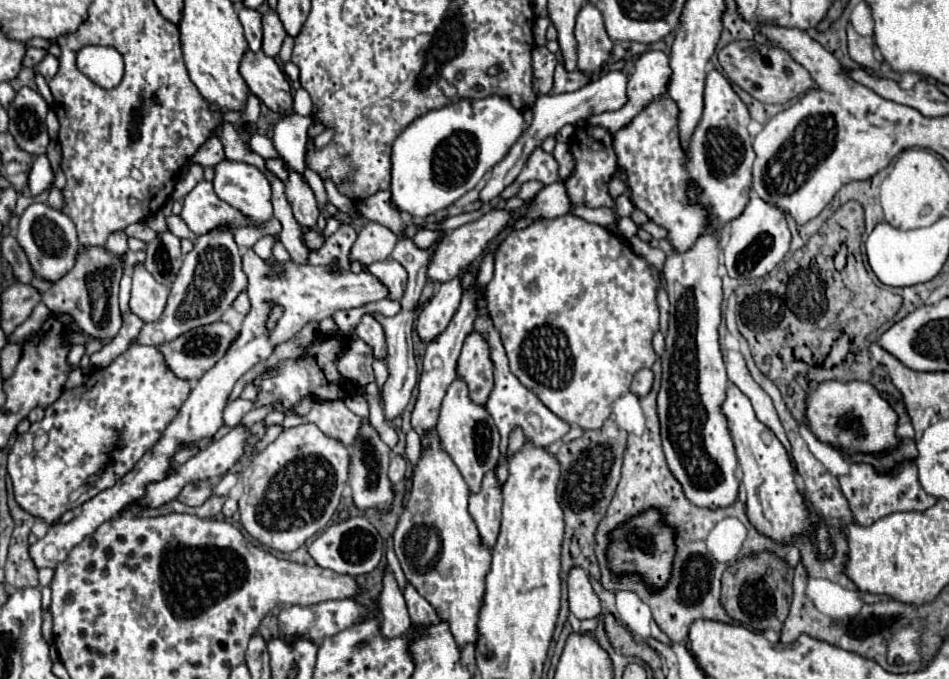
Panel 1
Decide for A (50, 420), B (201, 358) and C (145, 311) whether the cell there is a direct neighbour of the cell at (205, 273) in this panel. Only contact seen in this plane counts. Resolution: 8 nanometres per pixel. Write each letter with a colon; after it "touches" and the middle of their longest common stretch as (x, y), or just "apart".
A: touches (146, 345)
B: touches (188, 331)
C: touches (163, 310)

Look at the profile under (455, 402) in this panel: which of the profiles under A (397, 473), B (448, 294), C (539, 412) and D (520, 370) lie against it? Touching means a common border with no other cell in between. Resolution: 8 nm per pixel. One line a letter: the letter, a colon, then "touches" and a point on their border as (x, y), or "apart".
A: apart
B: apart
C: touches (497, 430)
D: apart

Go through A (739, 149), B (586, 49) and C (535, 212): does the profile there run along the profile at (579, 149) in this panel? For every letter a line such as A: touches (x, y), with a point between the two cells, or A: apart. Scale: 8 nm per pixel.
A: touches (613, 149)
B: apart
C: touches (567, 193)

